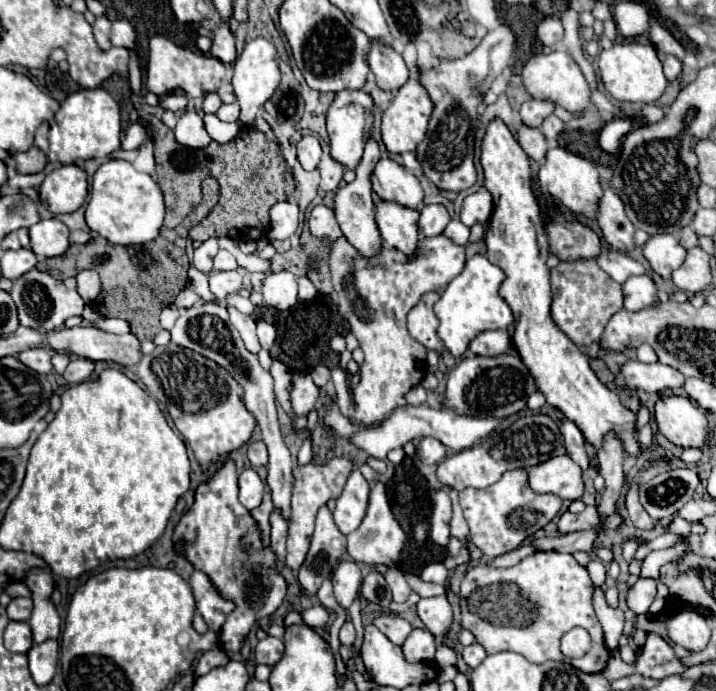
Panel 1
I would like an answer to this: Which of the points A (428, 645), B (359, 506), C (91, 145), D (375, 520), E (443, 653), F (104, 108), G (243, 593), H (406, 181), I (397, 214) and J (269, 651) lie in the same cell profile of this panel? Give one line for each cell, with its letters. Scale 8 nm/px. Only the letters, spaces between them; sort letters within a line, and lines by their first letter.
A
B
C F
D
E
G
H
I
J

